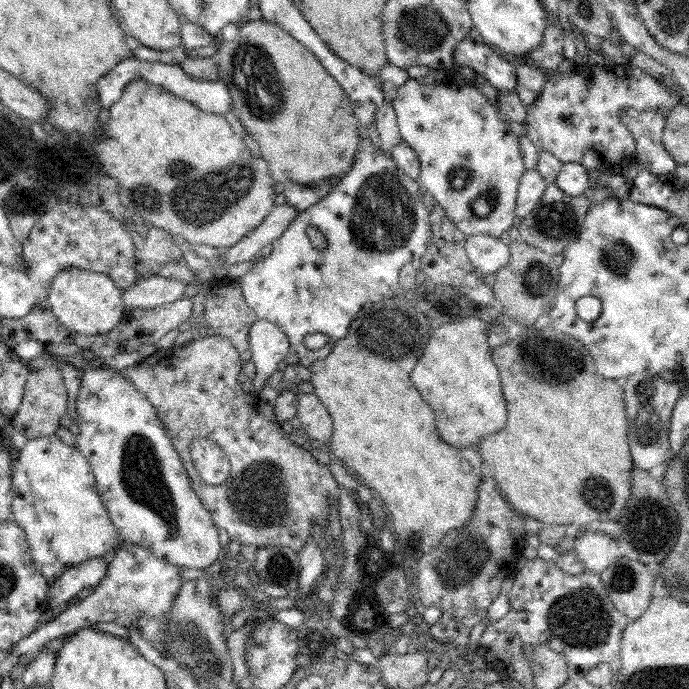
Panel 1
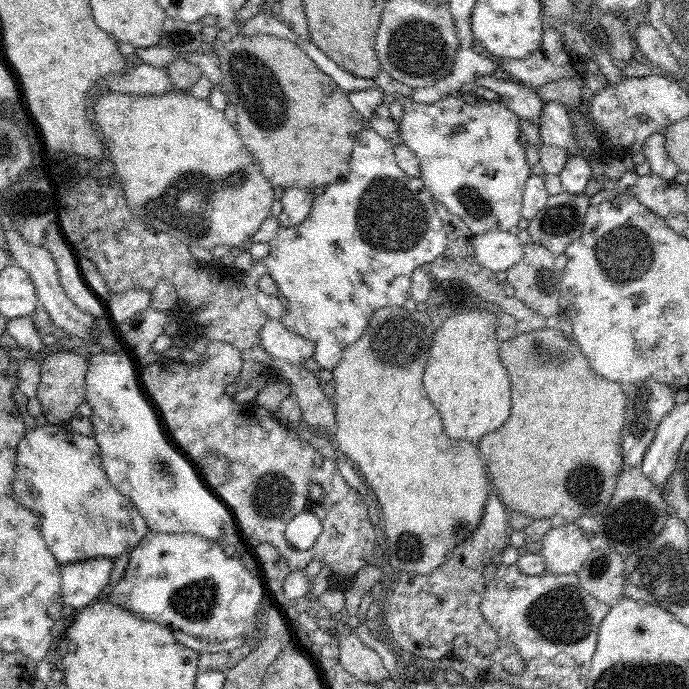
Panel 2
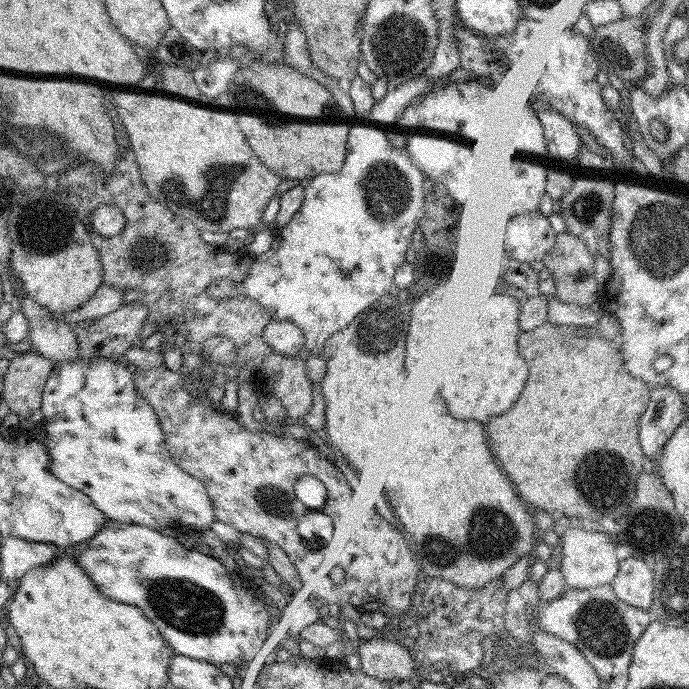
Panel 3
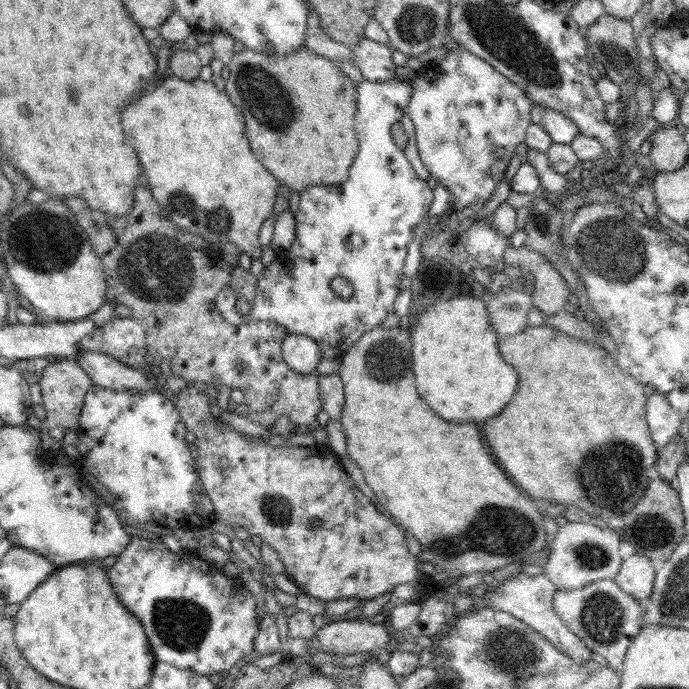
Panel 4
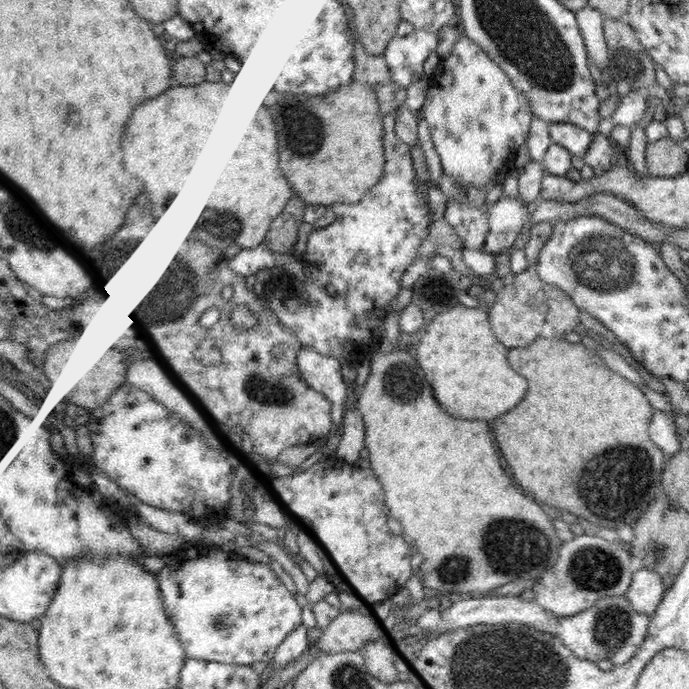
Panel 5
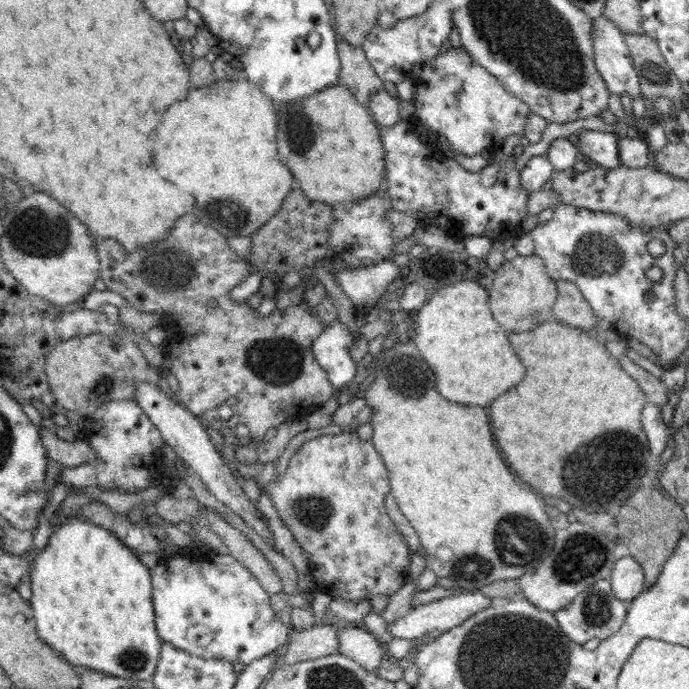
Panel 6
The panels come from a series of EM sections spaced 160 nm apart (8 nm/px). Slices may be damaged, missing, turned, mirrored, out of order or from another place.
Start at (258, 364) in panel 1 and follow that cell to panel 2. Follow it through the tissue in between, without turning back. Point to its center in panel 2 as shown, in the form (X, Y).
(283, 345)

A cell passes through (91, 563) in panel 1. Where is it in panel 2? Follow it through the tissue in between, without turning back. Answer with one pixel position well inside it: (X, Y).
(82, 582)

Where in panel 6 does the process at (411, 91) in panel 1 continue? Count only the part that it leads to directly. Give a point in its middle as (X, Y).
(460, 100)

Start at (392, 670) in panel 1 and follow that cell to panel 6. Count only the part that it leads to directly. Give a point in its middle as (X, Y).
(320, 641)

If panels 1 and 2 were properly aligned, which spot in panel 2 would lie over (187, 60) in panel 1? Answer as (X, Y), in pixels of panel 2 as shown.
(173, 62)

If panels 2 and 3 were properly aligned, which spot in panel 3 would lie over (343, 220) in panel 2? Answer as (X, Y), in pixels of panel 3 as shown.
(336, 202)

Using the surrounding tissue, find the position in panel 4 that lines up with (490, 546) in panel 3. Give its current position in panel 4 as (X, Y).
(485, 535)

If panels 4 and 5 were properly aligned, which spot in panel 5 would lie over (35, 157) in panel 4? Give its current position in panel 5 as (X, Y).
(13, 158)

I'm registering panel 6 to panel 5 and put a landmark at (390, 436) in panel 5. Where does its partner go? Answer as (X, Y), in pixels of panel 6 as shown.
(383, 420)

